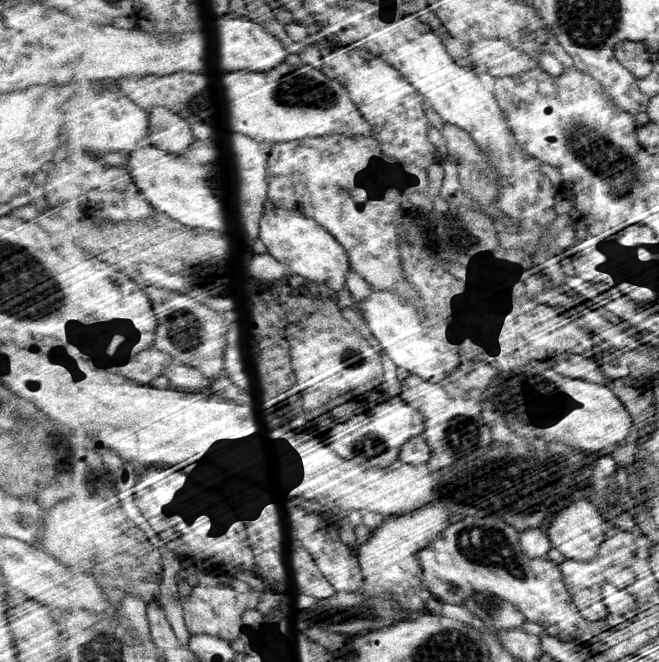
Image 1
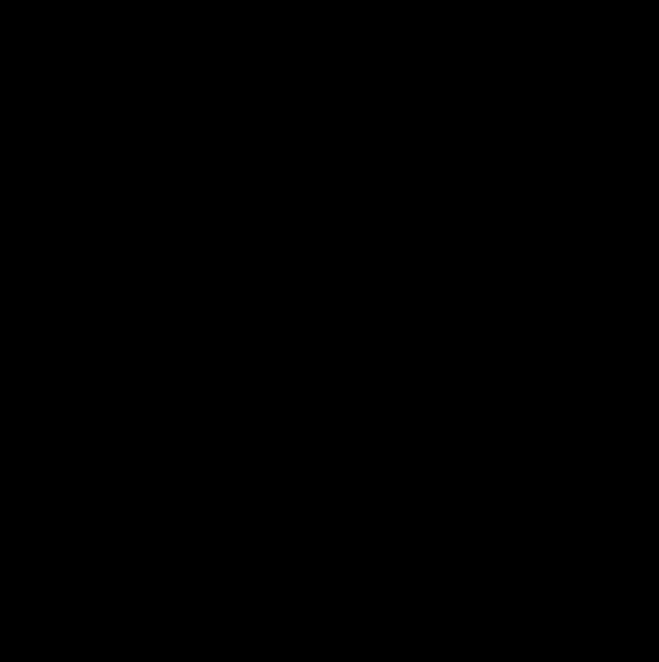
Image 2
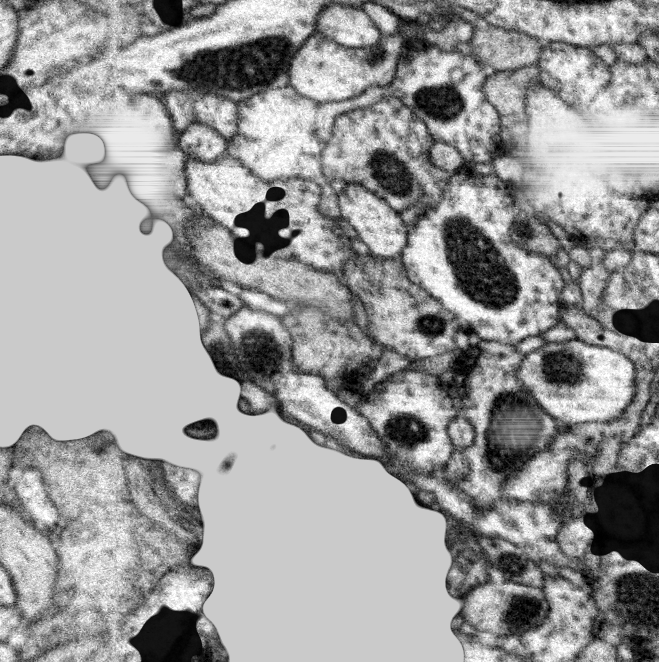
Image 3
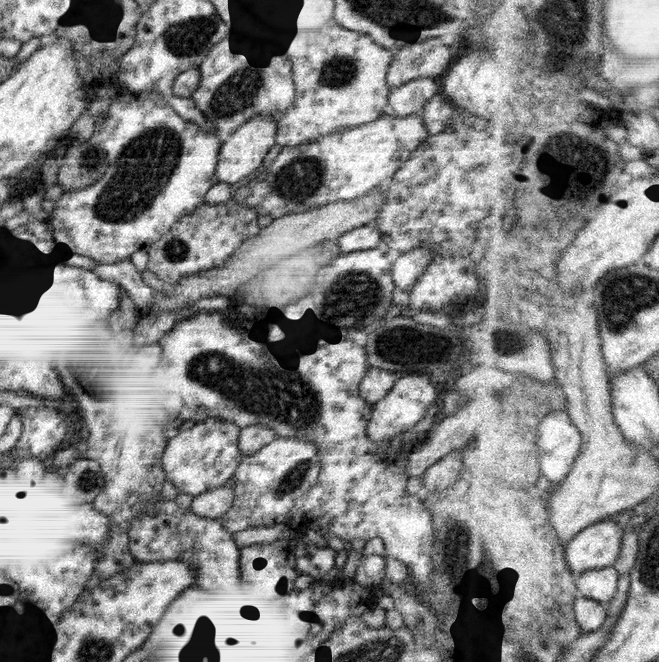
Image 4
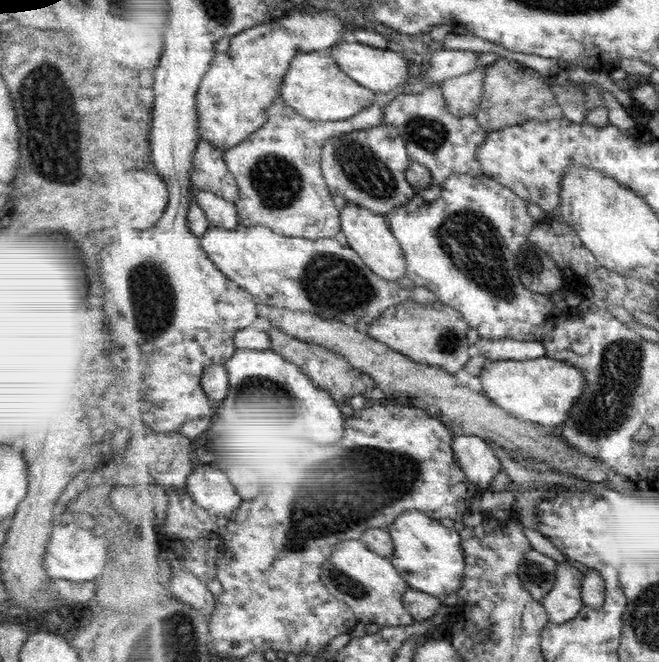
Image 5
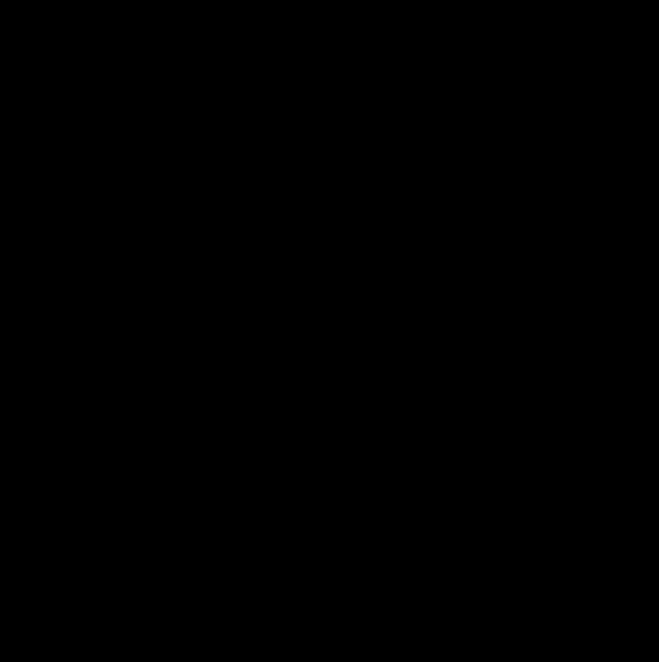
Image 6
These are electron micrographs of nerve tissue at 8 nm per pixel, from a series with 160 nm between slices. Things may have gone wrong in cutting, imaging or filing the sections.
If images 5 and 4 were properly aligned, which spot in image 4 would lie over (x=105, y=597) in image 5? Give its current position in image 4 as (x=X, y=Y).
(x=525, y=493)

